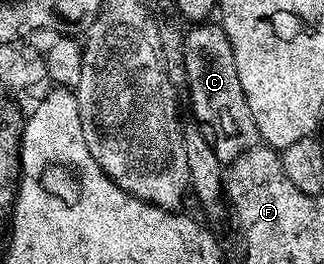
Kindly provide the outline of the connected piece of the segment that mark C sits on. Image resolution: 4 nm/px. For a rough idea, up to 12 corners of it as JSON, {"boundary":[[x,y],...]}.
{"boundary":[[223,26],[184,37],[195,122],[220,162],[261,142]]}

